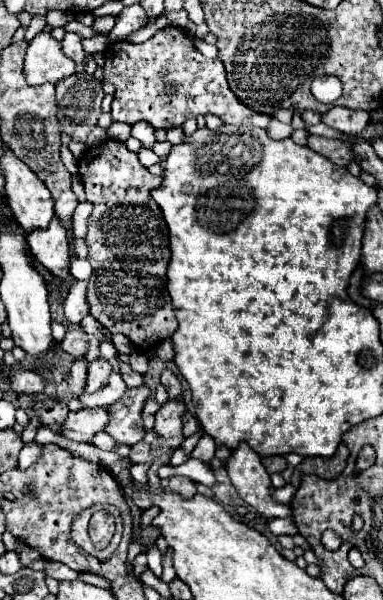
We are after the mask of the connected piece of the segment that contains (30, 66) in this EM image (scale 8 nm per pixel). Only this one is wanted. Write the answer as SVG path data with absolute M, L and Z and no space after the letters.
M49 32L37 34L25 54L25 80L29 86L55 84L59 78L67 78L75 72L75 62L67 58Z

